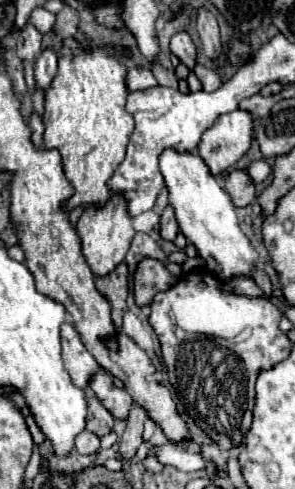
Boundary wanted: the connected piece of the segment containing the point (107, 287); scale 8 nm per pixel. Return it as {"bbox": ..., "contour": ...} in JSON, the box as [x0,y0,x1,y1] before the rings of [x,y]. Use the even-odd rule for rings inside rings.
{"bbox":[95,261,129,329],"contour":[[[123,261],[109,275],[97,277],[95,285],[109,299],[109,303],[113,307],[113,311],[111,311],[113,323],[115,323],[115,329],[119,329],[121,321],[123,321],[123,315],[127,311],[127,305],[125,305],[127,291],[129,291],[129,269],[127,269],[127,263]]]}

